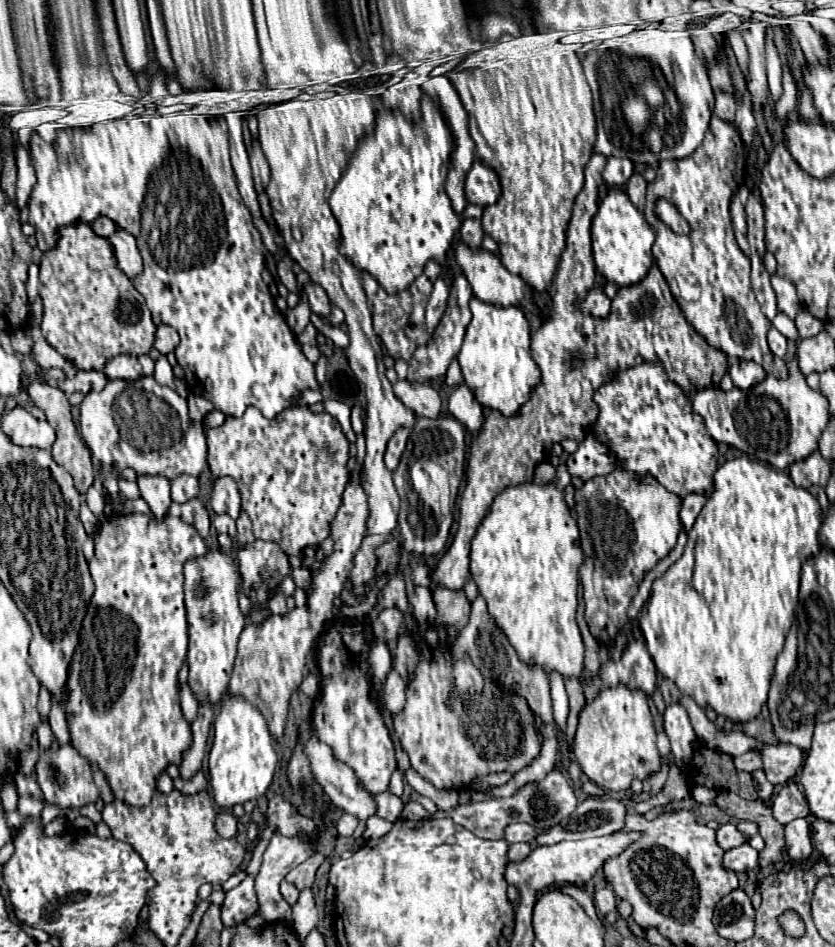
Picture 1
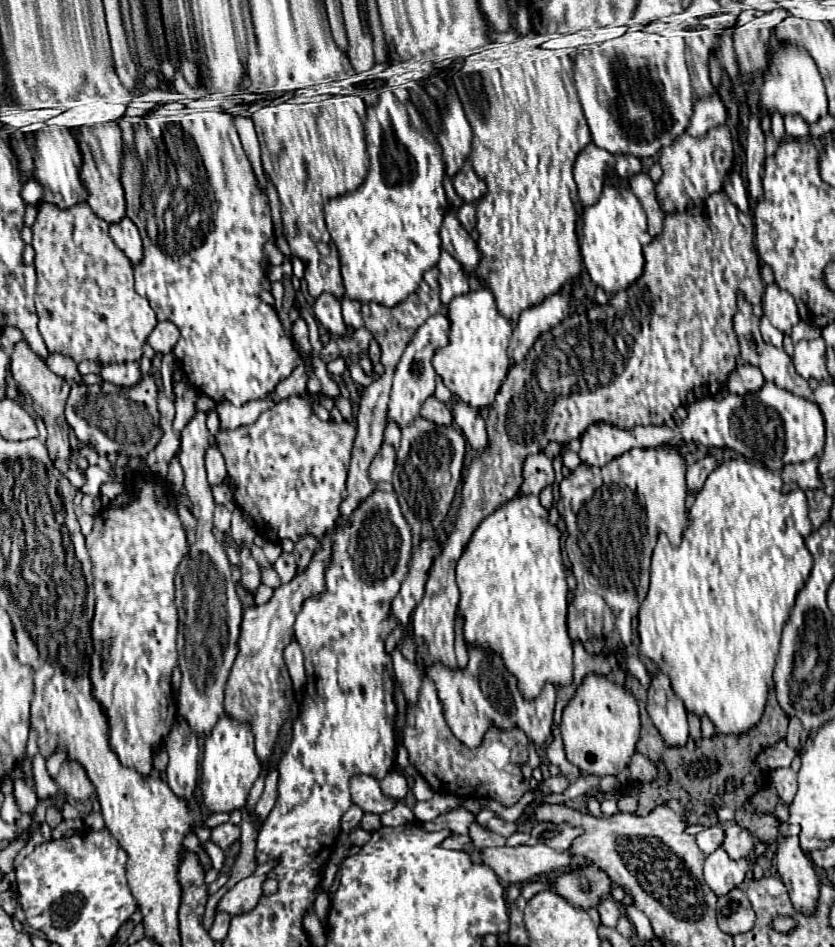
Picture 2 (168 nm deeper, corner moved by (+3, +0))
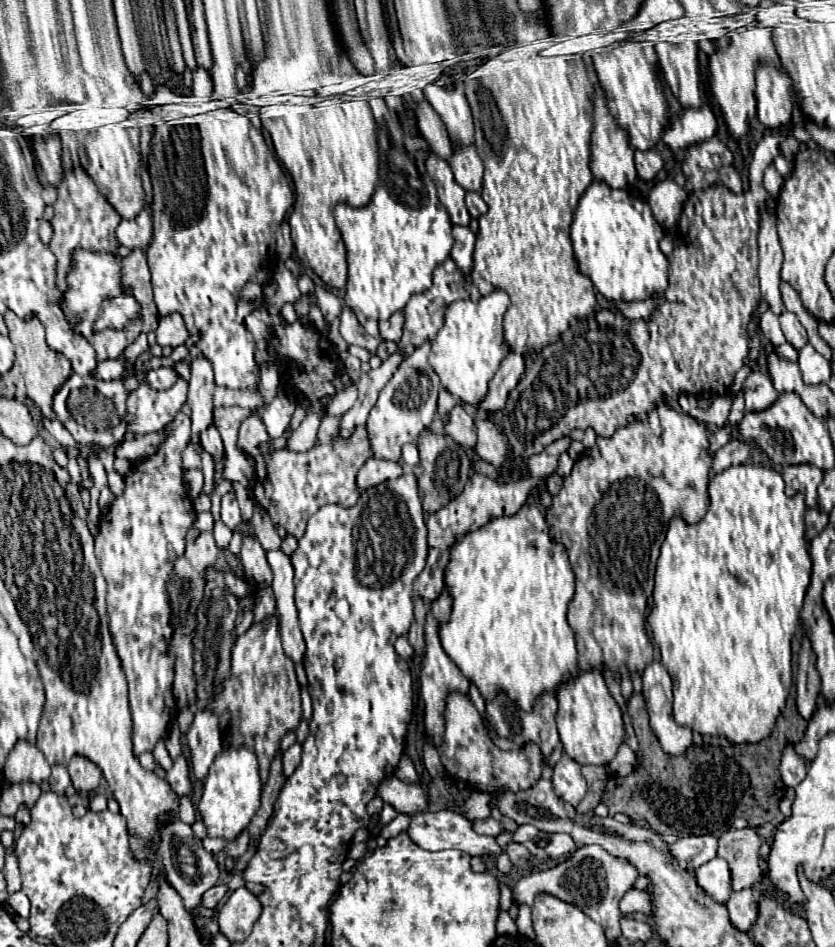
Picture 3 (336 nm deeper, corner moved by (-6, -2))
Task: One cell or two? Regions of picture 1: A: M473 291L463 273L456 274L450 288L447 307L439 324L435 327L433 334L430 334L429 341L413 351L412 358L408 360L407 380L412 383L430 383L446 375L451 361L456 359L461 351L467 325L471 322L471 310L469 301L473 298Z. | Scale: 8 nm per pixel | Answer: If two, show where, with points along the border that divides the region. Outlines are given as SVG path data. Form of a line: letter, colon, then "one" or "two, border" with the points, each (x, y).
A: one

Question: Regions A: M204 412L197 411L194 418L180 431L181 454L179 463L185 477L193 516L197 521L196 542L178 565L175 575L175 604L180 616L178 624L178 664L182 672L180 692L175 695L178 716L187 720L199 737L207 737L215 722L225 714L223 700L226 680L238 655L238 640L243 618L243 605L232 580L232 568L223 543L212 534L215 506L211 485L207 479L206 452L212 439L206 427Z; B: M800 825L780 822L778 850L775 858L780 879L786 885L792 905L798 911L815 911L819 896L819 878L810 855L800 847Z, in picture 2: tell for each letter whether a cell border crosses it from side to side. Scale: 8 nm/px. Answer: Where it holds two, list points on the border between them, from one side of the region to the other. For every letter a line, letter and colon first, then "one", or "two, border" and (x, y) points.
A: one
B: one

